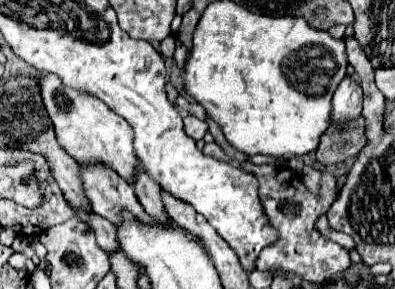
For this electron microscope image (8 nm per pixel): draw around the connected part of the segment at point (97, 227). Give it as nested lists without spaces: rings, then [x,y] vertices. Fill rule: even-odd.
[[[76,211],[76,217],[80,217],[82,221],[86,221],[86,223],[92,225],[92,229],[94,229],[94,233],[96,233],[98,245],[100,245],[108,255],[120,251],[120,245],[118,245],[118,241],[116,241],[116,227],[112,227],[110,221],[106,221],[104,217],[100,217],[100,215],[96,215],[96,213],[86,215],[86,213],[82,213],[82,211]]]

